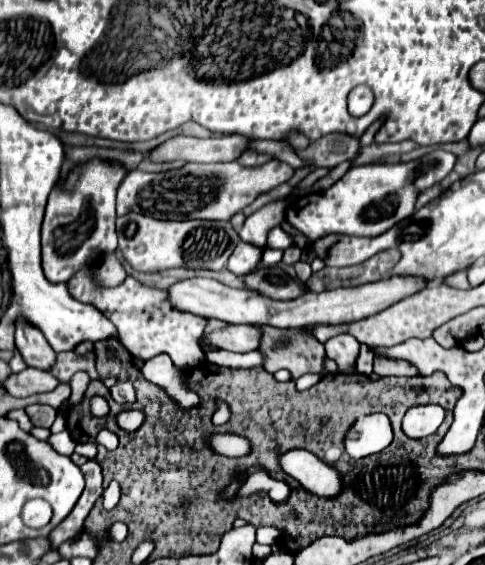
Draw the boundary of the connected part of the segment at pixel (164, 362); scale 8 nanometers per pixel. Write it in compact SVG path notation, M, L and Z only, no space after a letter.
M158 354L152 360L146 360L142 364L142 376L152 384L162 386L182 408L192 408L200 402L192 390L186 390L186 378L167 354Z

